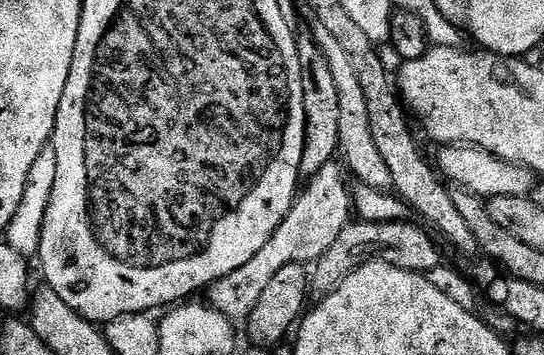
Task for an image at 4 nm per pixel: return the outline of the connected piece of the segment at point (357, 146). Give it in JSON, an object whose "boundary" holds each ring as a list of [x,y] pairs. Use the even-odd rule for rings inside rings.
{"boundary":[[[319,30],[316,35],[318,47],[326,58],[328,69],[332,71],[336,94],[340,101],[340,145],[338,155],[345,170],[351,176],[358,178],[357,182],[364,187],[371,187],[377,191],[389,192],[392,188],[392,175],[388,173],[388,165],[380,158],[376,145],[372,142],[372,129],[368,125],[368,105],[364,102],[364,93],[360,90],[360,81],[343,53],[341,46],[336,45],[332,33]],[[343,159],[343,160],[342,160]],[[346,162],[346,163],[345,163]],[[354,174],[354,175],[353,175]]]}

